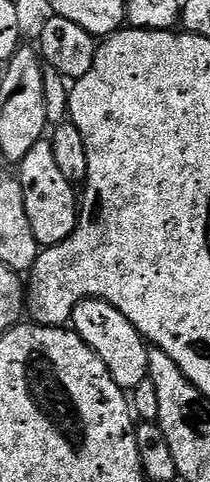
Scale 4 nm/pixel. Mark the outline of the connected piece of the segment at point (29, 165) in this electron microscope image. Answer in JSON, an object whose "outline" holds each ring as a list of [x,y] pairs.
{"outline":[[[50,140],[38,141],[23,161],[18,162],[17,176],[25,195],[25,211],[29,211],[29,227],[37,235],[40,246],[59,245],[73,235],[79,226],[80,202],[76,186],[57,167]]]}

